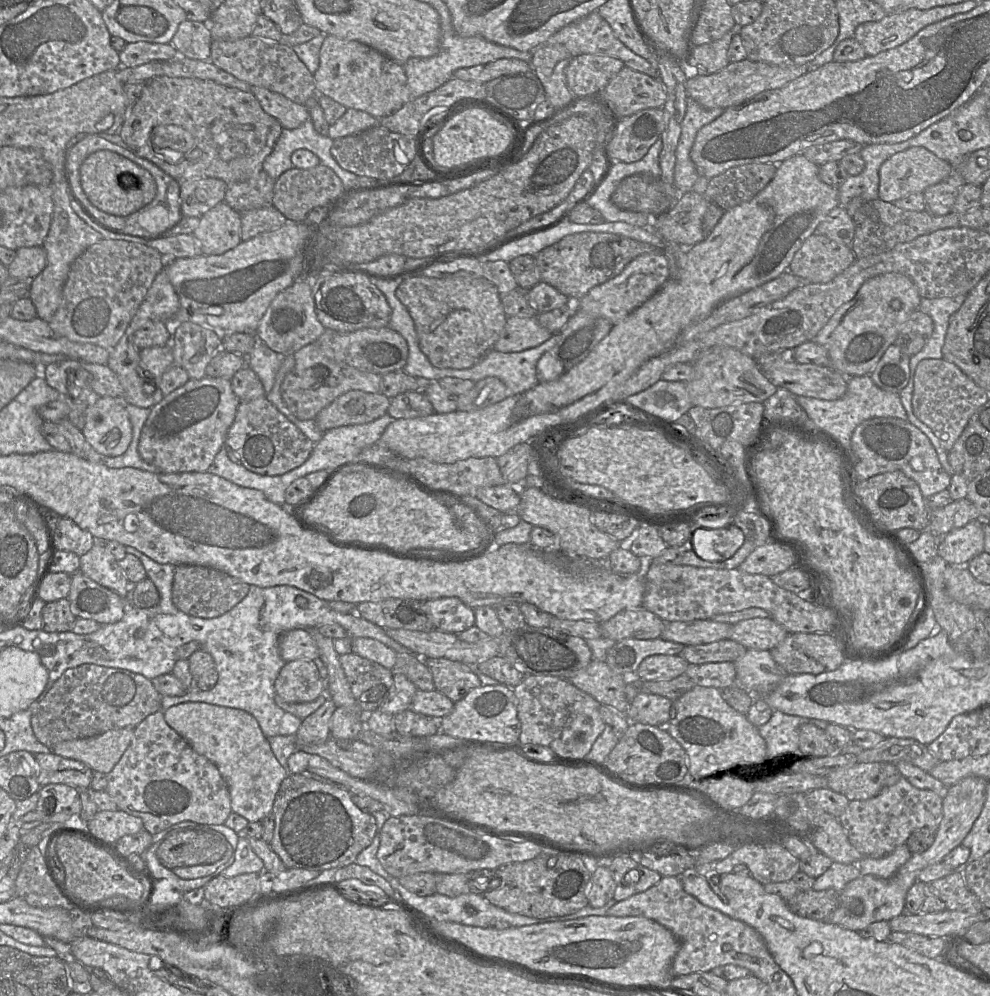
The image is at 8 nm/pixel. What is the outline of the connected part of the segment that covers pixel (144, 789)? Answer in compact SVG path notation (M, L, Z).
M164 712L147 716L135 728L129 747L114 768L106 775L105 791L117 804L117 808L142 819L144 829L151 835L159 833L183 821L200 824L224 824L232 812L228 787L217 767L198 754L164 719Z

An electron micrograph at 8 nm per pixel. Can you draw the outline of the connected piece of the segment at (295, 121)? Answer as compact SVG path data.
M251 86L250 92L263 110L277 119L284 129L296 129L310 118L305 105L300 105L285 96L259 86Z

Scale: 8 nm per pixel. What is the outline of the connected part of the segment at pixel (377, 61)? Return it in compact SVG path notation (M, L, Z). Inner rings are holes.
M332 35L324 39L319 68L313 78L318 95L325 95L347 109L360 110L378 119L393 114L410 101L403 64L367 45Z

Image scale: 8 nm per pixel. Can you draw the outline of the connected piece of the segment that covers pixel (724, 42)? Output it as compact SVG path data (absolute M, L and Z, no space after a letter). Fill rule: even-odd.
M737 28L727 32L719 40L708 44L694 46L688 65L697 70L698 75L710 75L719 72L729 63L728 49L731 39L737 33Z

